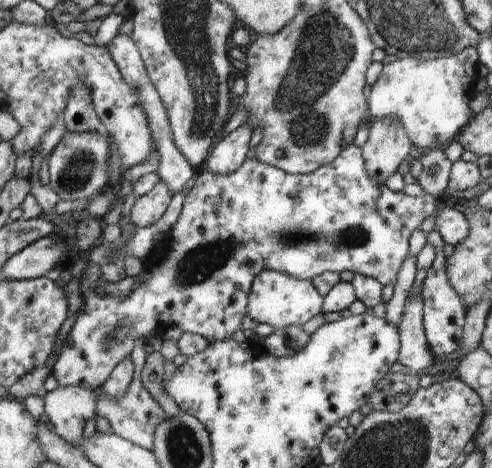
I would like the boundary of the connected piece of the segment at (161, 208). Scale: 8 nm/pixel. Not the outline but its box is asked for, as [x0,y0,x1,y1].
[131,180,173,228]

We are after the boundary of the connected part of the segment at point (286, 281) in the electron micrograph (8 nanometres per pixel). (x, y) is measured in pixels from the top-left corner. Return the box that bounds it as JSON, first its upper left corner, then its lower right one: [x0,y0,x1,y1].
[252,270,324,329]

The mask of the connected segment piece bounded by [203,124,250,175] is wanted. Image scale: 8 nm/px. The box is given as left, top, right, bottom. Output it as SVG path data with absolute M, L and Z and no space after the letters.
M243 124L216 146L216 150L203 166L203 170L216 174L234 174L244 166L250 150L250 126Z

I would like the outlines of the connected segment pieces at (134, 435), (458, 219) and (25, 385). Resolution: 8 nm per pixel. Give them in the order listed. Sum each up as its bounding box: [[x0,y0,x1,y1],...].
[[99,369,168,451],[435,205,469,246],[8,348,57,401]]

